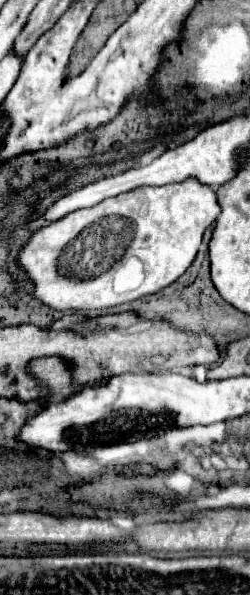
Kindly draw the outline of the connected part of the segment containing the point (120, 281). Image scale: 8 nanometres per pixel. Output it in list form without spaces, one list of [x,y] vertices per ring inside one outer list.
[[[196,178],[164,186],[138,186],[130,192],[102,200],[96,206],[74,210],[64,218],[40,228],[20,248],[16,262],[34,284],[34,298],[42,304],[66,310],[112,308],[154,294],[178,280],[196,258],[204,230],[220,214],[216,192]]]

